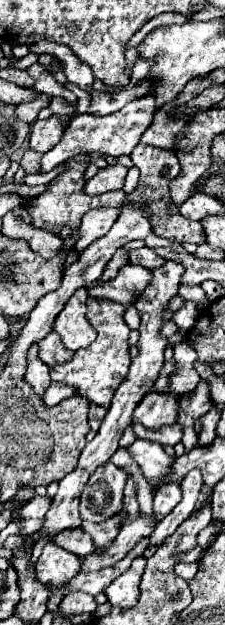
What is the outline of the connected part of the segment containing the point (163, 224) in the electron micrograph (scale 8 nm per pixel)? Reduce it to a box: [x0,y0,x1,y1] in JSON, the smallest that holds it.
[122,143,206,243]

